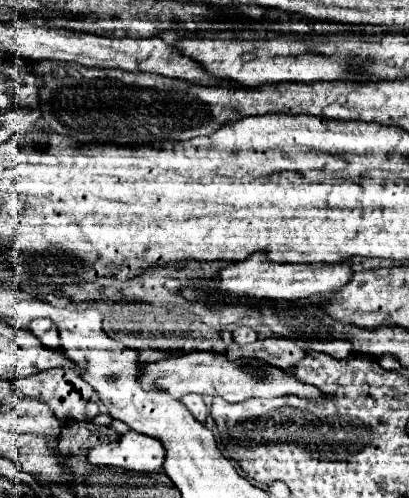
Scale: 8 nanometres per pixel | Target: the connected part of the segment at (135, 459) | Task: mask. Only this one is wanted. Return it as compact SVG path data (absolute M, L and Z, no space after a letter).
M126 431L114 443L102 443L88 453L92 467L116 467L126 471L162 471L164 447L160 441Z

